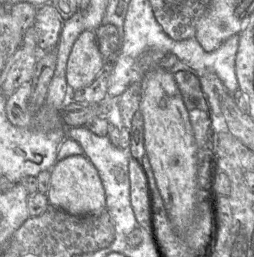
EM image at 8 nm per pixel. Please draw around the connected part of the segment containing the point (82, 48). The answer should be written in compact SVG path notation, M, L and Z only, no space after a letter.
M83 30L72 47L66 67L66 80L71 90L89 85L104 70L104 59L94 31Z

